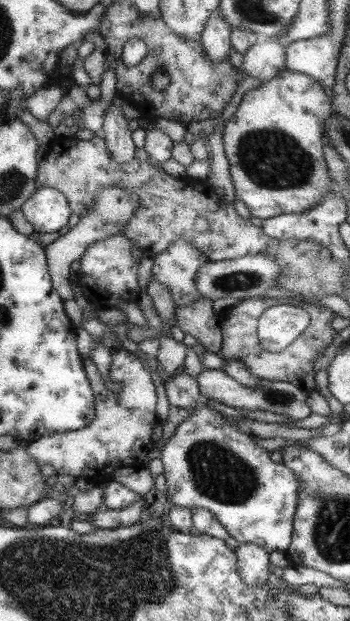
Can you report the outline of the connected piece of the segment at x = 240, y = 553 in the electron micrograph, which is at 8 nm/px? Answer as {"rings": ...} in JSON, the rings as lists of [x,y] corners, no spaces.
{"rings":[[[239,543],[234,552],[237,560],[236,570],[242,583],[262,587],[271,572],[268,553],[252,543]]]}

